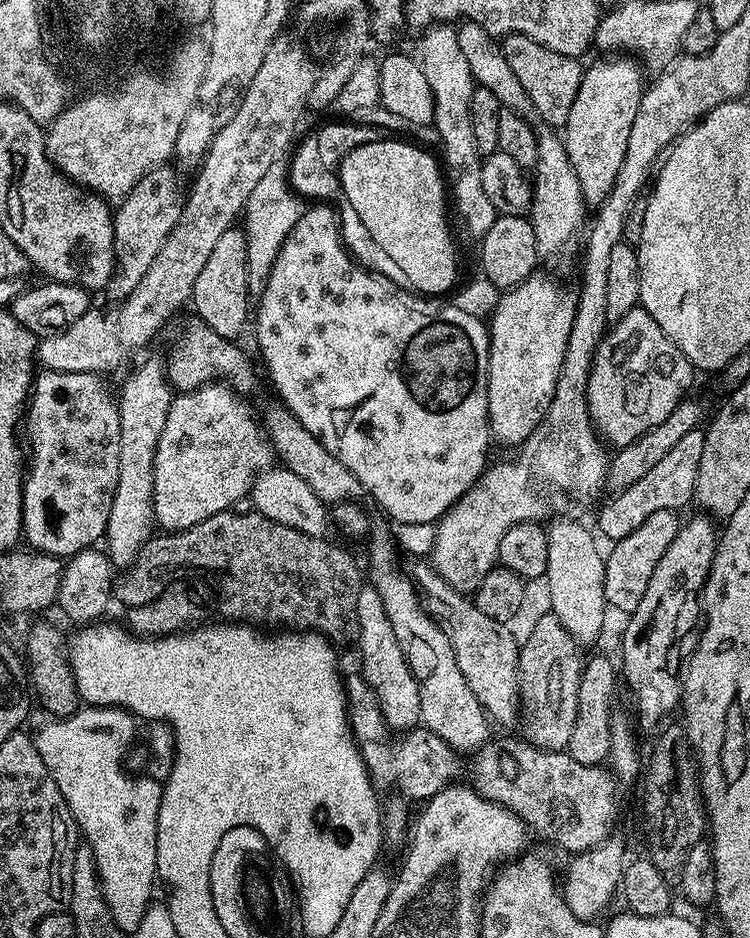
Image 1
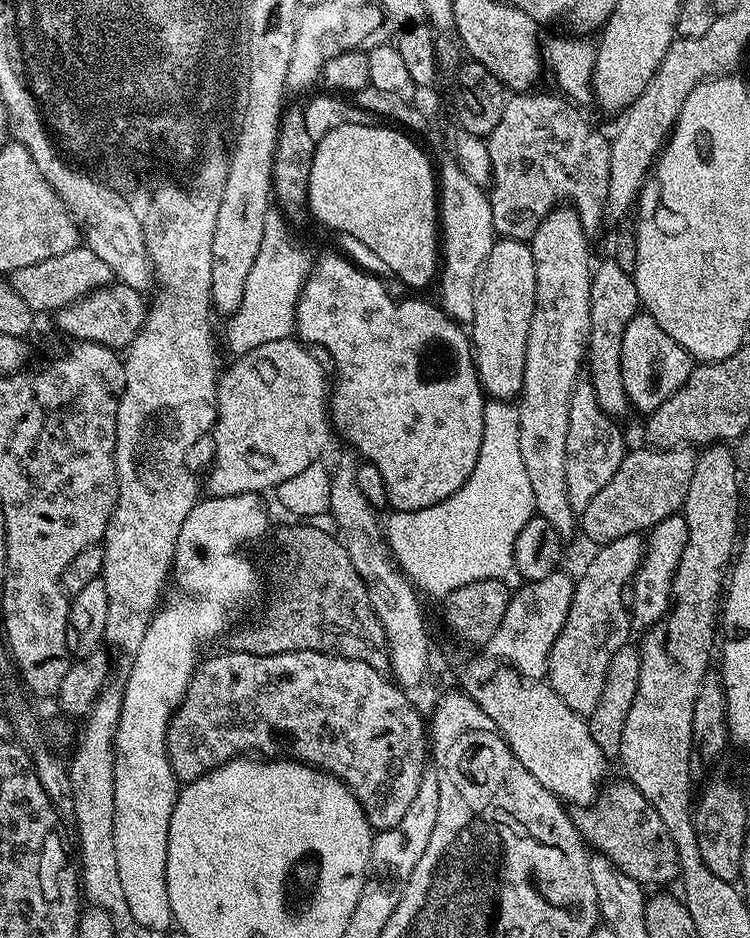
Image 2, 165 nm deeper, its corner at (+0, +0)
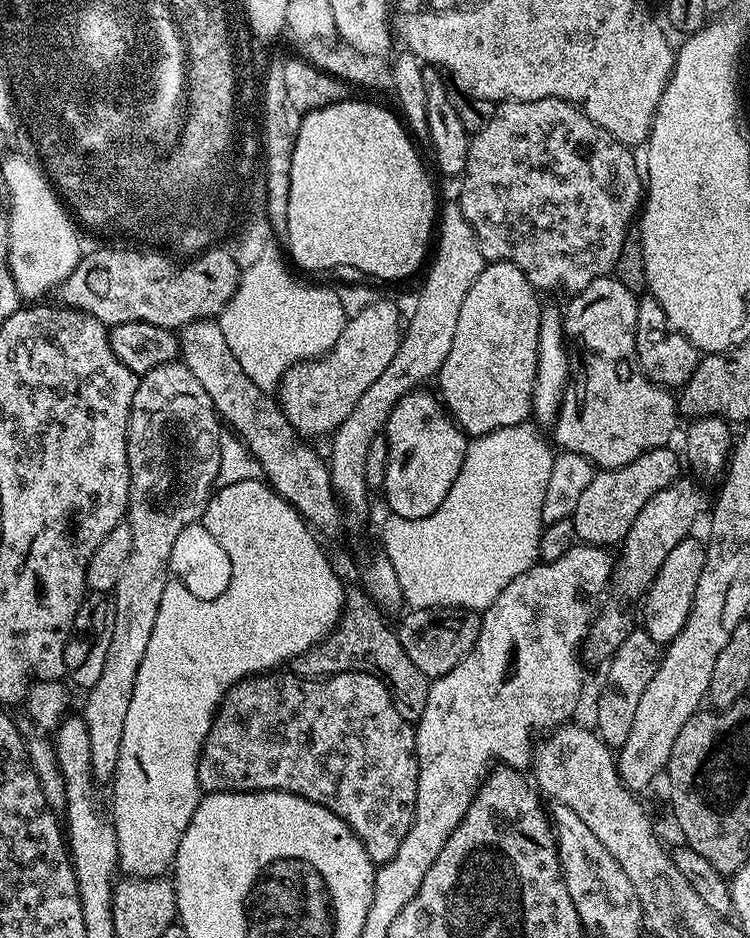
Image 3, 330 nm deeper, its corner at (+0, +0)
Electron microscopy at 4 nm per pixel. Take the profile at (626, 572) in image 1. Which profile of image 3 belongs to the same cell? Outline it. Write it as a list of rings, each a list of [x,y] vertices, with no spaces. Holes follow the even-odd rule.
[[[688,535],[674,550],[670,550],[666,562],[658,570],[658,574],[647,585],[644,596],[644,624],[643,631],[654,638],[661,646],[666,646],[686,626],[686,618],[690,614],[690,606],[694,602],[694,592],[698,590],[698,578],[702,575],[702,566],[706,562],[704,549],[705,541],[695,540],[695,535]]]

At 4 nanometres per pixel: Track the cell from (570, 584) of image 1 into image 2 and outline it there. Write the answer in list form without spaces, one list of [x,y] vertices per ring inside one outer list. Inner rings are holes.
[[[557,206],[553,208],[538,230],[532,235],[530,241],[532,253],[534,254],[534,274],[536,275],[536,305],[530,322],[530,334],[526,338],[526,362],[524,363],[524,381],[522,390],[518,397],[520,410],[520,445],[522,446],[522,462],[526,462],[526,475],[530,477],[530,490],[534,490],[534,512],[535,515],[546,518],[554,530],[558,530],[561,537],[568,538],[572,531],[578,528],[578,512],[574,509],[574,502],[568,493],[568,459],[566,458],[566,434],[570,426],[570,410],[572,409],[572,392],[582,376],[582,369],[586,364],[586,353],[588,351],[588,327],[590,326],[590,286],[592,285],[592,274],[594,271],[594,259],[588,253],[589,233],[585,232],[582,222],[578,218],[575,207]]]

